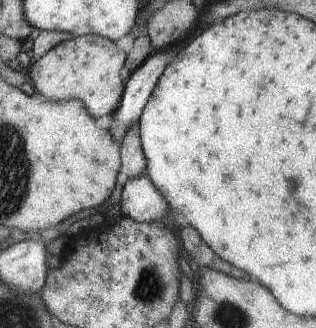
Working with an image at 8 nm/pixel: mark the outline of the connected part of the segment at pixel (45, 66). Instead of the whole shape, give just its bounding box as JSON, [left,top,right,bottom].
[26,35,125,119]

